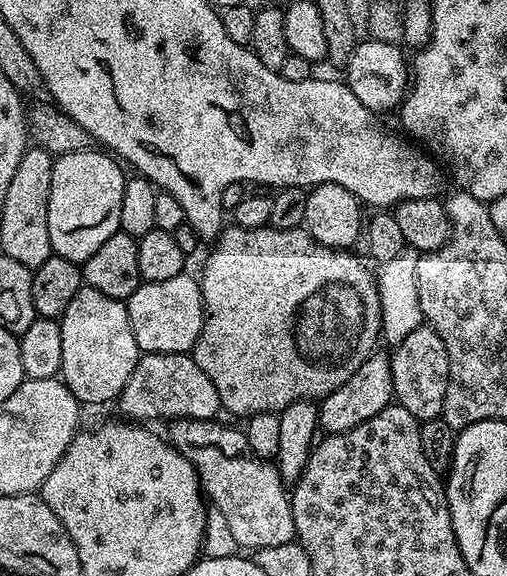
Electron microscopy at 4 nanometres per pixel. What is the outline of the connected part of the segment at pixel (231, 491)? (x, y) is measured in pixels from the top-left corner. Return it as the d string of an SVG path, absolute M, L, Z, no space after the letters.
M175 418L168 423L167 441L195 468L202 491L227 520L235 544L245 552L287 544L297 537L293 503L281 471L272 461L252 451L244 429L224 426L214 419Z

